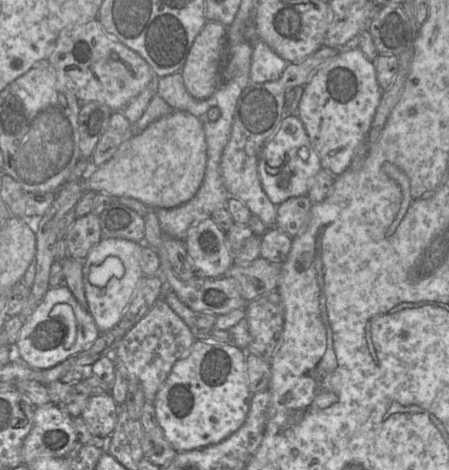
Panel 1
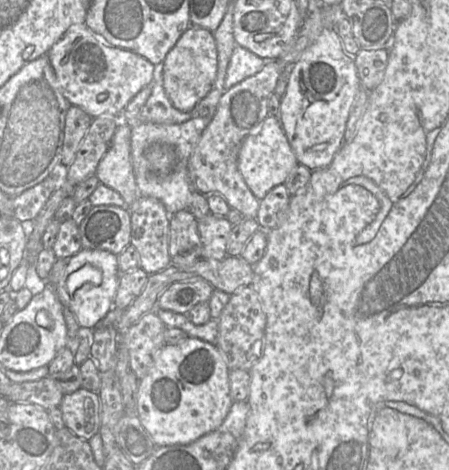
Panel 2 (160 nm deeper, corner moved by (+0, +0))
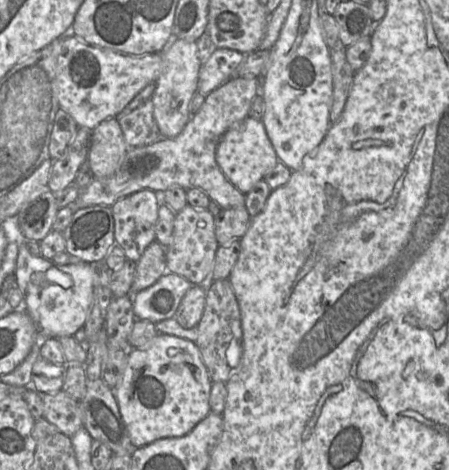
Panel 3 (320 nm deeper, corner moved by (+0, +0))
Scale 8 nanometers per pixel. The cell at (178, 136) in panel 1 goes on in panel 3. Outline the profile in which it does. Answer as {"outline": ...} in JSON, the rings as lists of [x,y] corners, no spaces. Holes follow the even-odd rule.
{"outline":[[[21,244],[14,275],[24,296],[24,310],[31,317],[39,335],[50,338],[73,336],[80,328],[84,327],[93,299],[94,271],[90,263],[58,265],[44,257],[32,255],[25,245]]]}

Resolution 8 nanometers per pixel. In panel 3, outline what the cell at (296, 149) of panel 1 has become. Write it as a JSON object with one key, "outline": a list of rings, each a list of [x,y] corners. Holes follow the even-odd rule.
{"outline":[[[249,117],[227,130],[218,143],[215,156],[219,168],[228,180],[244,194],[263,180],[279,161],[263,122]]]}

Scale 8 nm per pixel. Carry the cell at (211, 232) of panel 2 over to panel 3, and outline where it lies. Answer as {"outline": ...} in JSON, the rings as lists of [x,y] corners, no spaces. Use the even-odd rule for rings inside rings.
{"outline":[[[186,205],[175,215],[173,240],[165,248],[167,272],[185,278],[192,285],[203,285],[213,270],[218,247],[214,216],[207,209],[195,209]]]}

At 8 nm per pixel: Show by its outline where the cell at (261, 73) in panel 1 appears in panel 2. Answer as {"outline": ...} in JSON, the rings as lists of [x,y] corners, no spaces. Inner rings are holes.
{"outline":[[[236,45],[227,68],[225,89],[255,75],[264,67],[265,63],[266,60],[250,50]]]}

